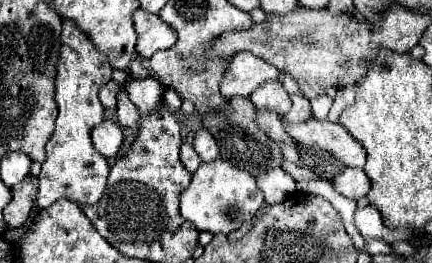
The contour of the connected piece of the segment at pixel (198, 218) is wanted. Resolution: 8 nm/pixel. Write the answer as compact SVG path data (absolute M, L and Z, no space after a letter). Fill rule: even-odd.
M215 159L213 163L201 163L193 173L191 185L181 193L181 215L193 223L199 231L225 233L237 231L241 225L251 223L253 215L263 205L263 191L257 187L255 177L237 169L233 163Z

